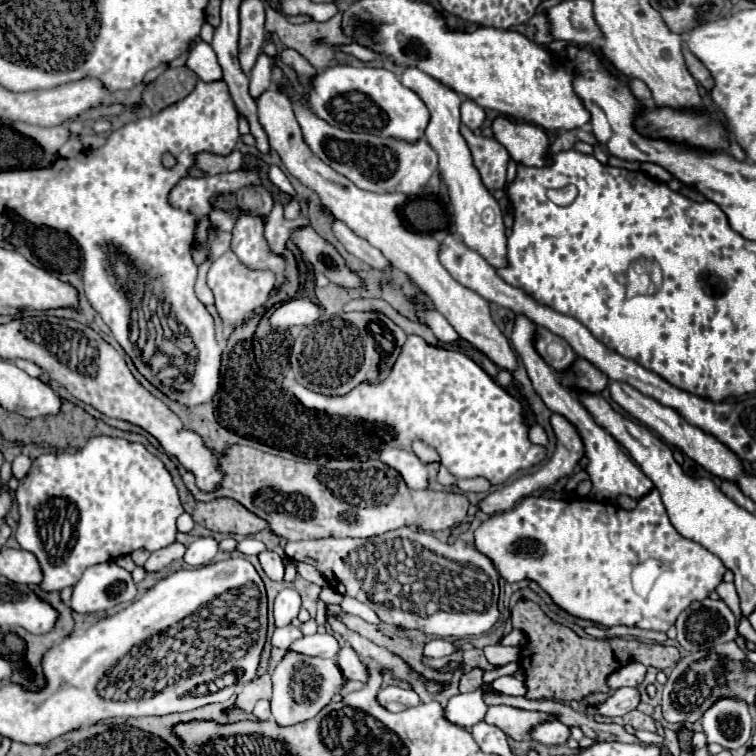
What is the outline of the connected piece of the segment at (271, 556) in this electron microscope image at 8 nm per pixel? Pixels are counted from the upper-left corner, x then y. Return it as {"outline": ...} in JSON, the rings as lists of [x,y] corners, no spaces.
{"outline":[[[262,551],[258,555],[258,559],[260,559],[260,565],[262,565],[264,573],[272,581],[282,581],[282,577],[284,577],[284,563],[282,563],[282,559],[280,559],[278,553],[274,553],[274,551]]]}

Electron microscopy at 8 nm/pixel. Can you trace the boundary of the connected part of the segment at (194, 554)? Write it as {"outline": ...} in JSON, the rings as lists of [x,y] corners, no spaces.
{"outline":[[[200,537],[186,549],[184,561],[192,567],[202,567],[208,565],[216,553],[218,553],[218,541],[214,537]]]}

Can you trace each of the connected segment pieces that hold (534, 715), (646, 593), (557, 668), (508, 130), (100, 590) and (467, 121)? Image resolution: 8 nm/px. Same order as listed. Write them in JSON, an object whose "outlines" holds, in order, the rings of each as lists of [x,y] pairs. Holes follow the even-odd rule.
{"outlines":[[[[490,705],[484,721],[488,725],[500,727],[508,737],[514,741],[524,741],[530,739],[530,733],[536,725],[546,723],[546,721],[556,721],[558,717],[552,713],[542,713],[542,711],[528,711],[528,709],[518,709],[518,707],[508,707],[508,705]]],[[[656,489],[650,491],[644,499],[640,499],[636,509],[632,509],[632,511],[620,509],[620,507],[616,507],[612,503],[596,503],[592,499],[568,499],[568,501],[564,501],[564,499],[526,497],[512,511],[496,513],[488,521],[484,521],[474,533],[474,545],[476,545],[476,549],[480,553],[484,553],[494,563],[494,567],[498,569],[498,573],[506,581],[514,583],[514,581],[522,581],[522,579],[532,579],[554,599],[554,603],[558,607],[562,607],[564,611],[568,611],[574,617],[580,617],[580,619],[586,619],[586,621],[592,621],[592,623],[600,623],[604,627],[614,627],[614,625],[628,625],[630,627],[630,625],[636,625],[636,627],[642,627],[642,629],[654,629],[654,631],[664,631],[666,633],[674,625],[680,611],[684,611],[684,607],[688,607],[688,603],[692,603],[692,599],[704,599],[704,597],[710,595],[710,591],[716,589],[716,585],[722,581],[722,575],[726,571],[724,563],[716,555],[712,555],[700,543],[682,537],[672,527],[672,523],[668,521],[666,509],[662,505],[660,493]]],[[[518,601],[512,607],[512,625],[526,633],[526,645],[520,649],[520,661],[526,659],[526,697],[528,699],[582,699],[592,691],[608,693],[606,679],[626,661],[616,657],[610,639],[580,639],[572,629],[548,619],[532,601]],[[540,679],[548,679],[540,683]]],[[[496,117],[492,121],[492,133],[498,143],[502,143],[510,157],[518,165],[526,167],[548,167],[550,159],[550,141],[542,127],[532,123],[514,123],[508,117]]],[[[112,561],[84,571],[80,581],[72,587],[70,607],[76,613],[94,613],[122,601],[132,601],[134,597],[136,585],[130,573]]],[[[470,99],[462,101],[460,105],[460,115],[462,115],[462,125],[470,127],[470,129],[478,129],[484,121],[484,109],[476,103],[472,103]]]]}

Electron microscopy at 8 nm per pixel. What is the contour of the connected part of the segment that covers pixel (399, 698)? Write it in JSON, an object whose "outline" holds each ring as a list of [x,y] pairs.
{"outline":[[[382,687],[378,693],[378,701],[388,711],[394,711],[394,713],[400,713],[400,711],[420,703],[418,695],[412,689],[402,689],[402,687]]]}

